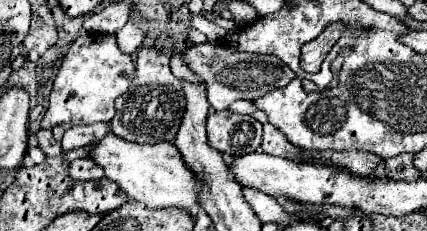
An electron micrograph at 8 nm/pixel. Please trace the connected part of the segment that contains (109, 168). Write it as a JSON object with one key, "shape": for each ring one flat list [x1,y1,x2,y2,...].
{"shape":[[112,130,96,142,96,146,88,154,100,168,104,168,104,176,120,186,130,198,144,202,148,208,168,208,178,206,184,210,194,210,198,204,200,180,192,170,186,168,178,148,170,142,158,144,134,144,118,138]]}

